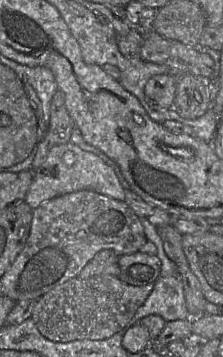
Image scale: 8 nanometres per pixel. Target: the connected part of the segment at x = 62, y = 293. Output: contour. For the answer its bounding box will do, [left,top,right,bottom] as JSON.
[30,275,153,341]

